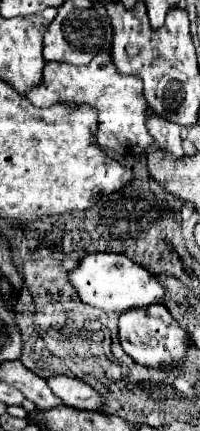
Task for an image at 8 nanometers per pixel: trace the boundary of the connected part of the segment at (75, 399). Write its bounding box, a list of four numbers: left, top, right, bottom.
[48,376,106,412]

